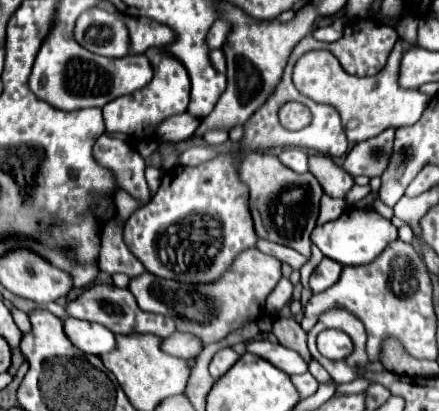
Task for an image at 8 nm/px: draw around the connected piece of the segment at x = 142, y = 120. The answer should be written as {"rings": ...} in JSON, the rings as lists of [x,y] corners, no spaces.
{"rings":[[[150,48],[146,56],[150,58],[154,68],[154,78],[150,86],[146,86],[144,90],[136,90],[136,94],[120,96],[102,108],[106,132],[112,132],[112,134],[122,132],[136,140],[156,140],[154,130],[158,122],[162,122],[168,116],[186,112],[188,100],[190,100],[190,78],[184,66],[180,66],[180,62],[176,62],[174,58],[168,58],[168,54],[164,54],[160,48]]]}

